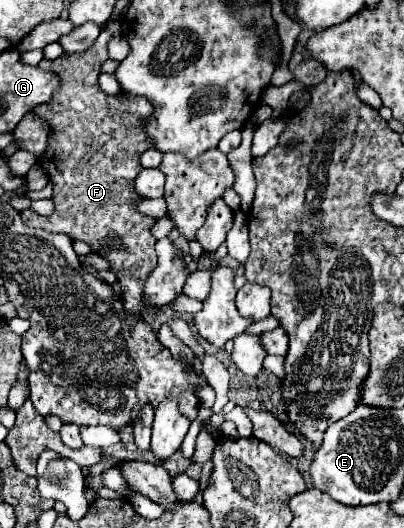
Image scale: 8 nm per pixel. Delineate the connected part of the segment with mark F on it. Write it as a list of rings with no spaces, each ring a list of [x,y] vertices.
[[[113,20],[85,52],[63,54],[57,60],[39,62],[39,68],[57,74],[61,80],[55,96],[33,110],[35,116],[49,124],[47,148],[37,164],[53,186],[55,210],[49,216],[39,216],[29,208],[21,212],[21,220],[31,228],[63,232],[71,240],[87,242],[93,252],[111,264],[111,272],[117,276],[123,292],[123,306],[129,312],[143,314],[143,284],[157,266],[153,248],[155,238],[149,234],[155,220],[135,210],[133,202],[137,200],[137,194],[133,192],[131,182],[141,172],[139,156],[151,148],[139,120],[149,118],[153,108],[145,98],[121,100],[119,96],[109,96],[97,84],[101,64],[107,60],[107,42],[111,36],[119,34],[121,24]]]

